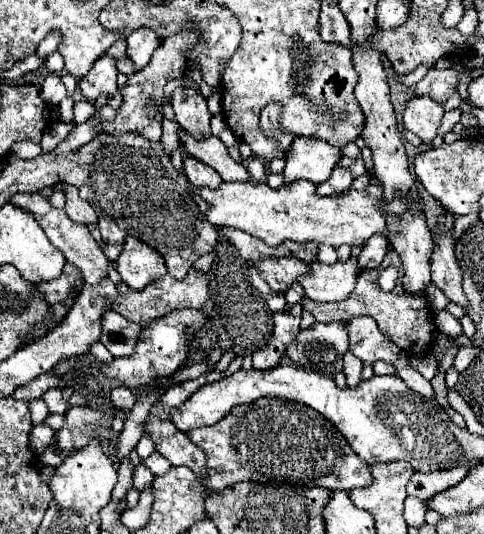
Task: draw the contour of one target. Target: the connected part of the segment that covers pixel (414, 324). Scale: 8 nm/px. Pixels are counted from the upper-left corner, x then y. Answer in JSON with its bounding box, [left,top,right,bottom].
[302,249,436,354]

